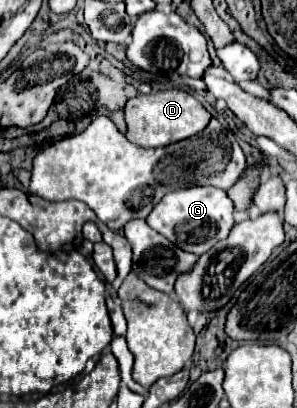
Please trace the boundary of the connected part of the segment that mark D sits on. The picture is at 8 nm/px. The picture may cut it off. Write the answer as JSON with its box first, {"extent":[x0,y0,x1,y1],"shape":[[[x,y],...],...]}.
{"extent":[124,90,210,146],"shape":[[[160,90],[152,94],[138,94],[124,106],[128,132],[126,138],[136,146],[168,146],[202,132],[210,122],[210,112],[186,90]]]}

